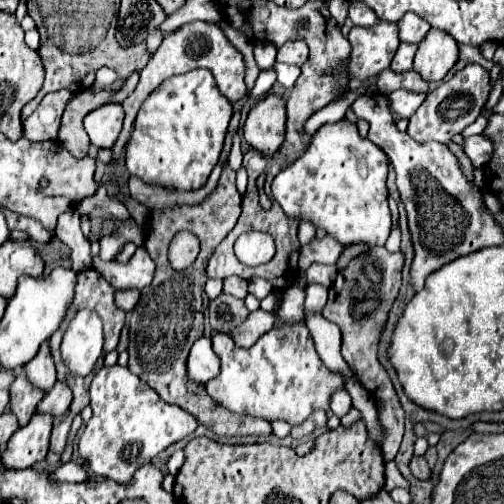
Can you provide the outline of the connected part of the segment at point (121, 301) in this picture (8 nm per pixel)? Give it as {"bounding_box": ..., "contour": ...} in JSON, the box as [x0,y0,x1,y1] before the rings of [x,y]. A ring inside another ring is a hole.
{"bounding_box":[116,291,140,313],"contour":[[[118,291],[116,293],[116,305],[130,313],[136,307],[136,301],[140,299],[140,291]]]}

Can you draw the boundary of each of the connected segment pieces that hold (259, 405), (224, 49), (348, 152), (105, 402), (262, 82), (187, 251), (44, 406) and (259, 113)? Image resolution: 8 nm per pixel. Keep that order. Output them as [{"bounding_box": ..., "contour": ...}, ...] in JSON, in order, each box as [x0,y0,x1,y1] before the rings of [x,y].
[{"bounding_box":[204,285,344,425],"contour":[[[310,285],[304,299],[304,317],[300,321],[278,323],[250,349],[238,347],[228,333],[216,333],[212,337],[212,349],[220,359],[220,373],[204,383],[206,393],[230,413],[252,415],[266,421],[282,419],[290,425],[302,425],[314,409],[330,411],[332,393],[344,389],[344,377],[322,363],[306,325],[306,313],[322,313],[326,301],[328,289]]]},{"bounding_box":[122,21,248,133],"contour":[[[194,21],[194,23],[186,23],[180,29],[164,35],[162,45],[158,47],[158,51],[152,55],[152,59],[148,61],[148,65],[140,71],[140,83],[134,89],[134,93],[130,97],[124,99],[122,107],[126,111],[126,119],[124,119],[124,129],[122,133],[130,133],[136,113],[140,109],[140,105],[144,103],[144,99],[168,77],[172,75],[180,75],[180,73],[188,73],[196,67],[206,67],[212,71],[220,91],[230,99],[230,101],[238,101],[244,99],[248,93],[248,87],[244,83],[244,75],[246,75],[246,61],[244,55],[226,39],[226,35],[220,31],[220,27],[216,23],[208,23],[208,21]]]},{"bounding_box":[272,119,390,247],"contour":[[[340,119],[322,125],[312,135],[304,155],[276,175],[272,195],[288,217],[310,221],[328,235],[334,235],[342,247],[356,243],[366,243],[368,247],[384,245],[390,235],[390,215],[386,209],[388,165],[388,155],[368,137],[360,137],[356,123]]]},{"bounding_box":[80,365,198,483],"contour":[[[120,365],[102,367],[94,375],[90,385],[90,407],[94,415],[80,435],[80,457],[94,475],[114,479],[118,483],[128,483],[140,465],[150,463],[160,451],[198,427],[198,421],[190,413],[178,405],[162,401],[146,381]]]},{"bounding_box":[250,69,276,99],"contour":[[[274,69],[262,71],[262,73],[258,75],[252,91],[250,91],[250,99],[260,99],[260,97],[264,97],[264,95],[270,91],[270,87],[274,85],[274,81],[276,81],[276,71],[274,71]]]},{"bounding_box":[168,231,198,271],"contour":[[[188,231],[176,233],[168,247],[168,261],[170,261],[172,269],[176,269],[176,271],[188,269],[196,259],[196,249],[198,249],[196,235],[192,235]]]},{"bounding_box":[38,383,72,417],"contour":[[[56,383],[46,395],[44,399],[38,403],[38,413],[48,413],[52,417],[62,417],[72,401],[72,391],[68,389],[68,385],[64,383]]]},{"bounding_box":[244,95,286,155],"contour":[[[278,95],[260,99],[244,123],[244,139],[264,155],[272,155],[284,143],[286,101]]]}]

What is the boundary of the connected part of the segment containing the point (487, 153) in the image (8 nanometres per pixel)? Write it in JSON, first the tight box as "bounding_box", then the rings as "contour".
{"bounding_box":[464,133,494,167],"contour":[[[482,133],[480,135],[472,135],[472,137],[468,137],[464,141],[464,151],[472,159],[474,167],[486,165],[486,161],[490,161],[490,157],[492,157],[492,149],[494,149],[492,139],[484,137]]]}

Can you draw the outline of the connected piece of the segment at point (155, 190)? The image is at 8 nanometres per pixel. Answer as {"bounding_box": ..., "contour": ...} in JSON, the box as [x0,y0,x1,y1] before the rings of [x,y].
{"bounding_box":[130,112,240,211],"contour":[[[234,112],[229,123],[220,159],[204,187],[200,187],[196,191],[168,191],[168,189],[162,189],[162,187],[150,187],[138,177],[130,177],[130,195],[132,195],[132,199],[146,205],[150,211],[164,211],[164,209],[170,209],[170,207],[176,207],[176,205],[198,205],[200,201],[204,201],[204,197],[208,197],[212,193],[212,189],[216,189],[230,154],[232,139],[239,127],[239,121],[240,112]]]}

